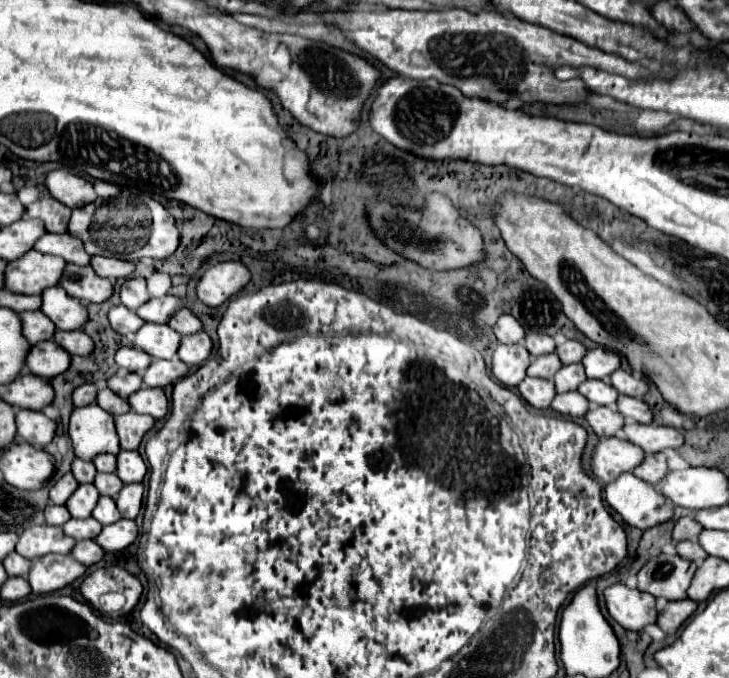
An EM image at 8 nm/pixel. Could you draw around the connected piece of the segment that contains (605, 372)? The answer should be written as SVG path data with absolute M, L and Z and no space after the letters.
M597 346L587 352L587 356L583 358L583 366L585 366L587 378L603 380L603 378L611 376L621 366L621 356L615 350Z

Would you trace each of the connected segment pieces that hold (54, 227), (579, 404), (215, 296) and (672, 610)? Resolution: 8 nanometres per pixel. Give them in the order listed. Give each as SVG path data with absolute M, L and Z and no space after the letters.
M45 196L45 198L41 198L41 200L27 206L25 218L41 218L41 220L45 220L47 232L65 234L67 226L69 226L71 210L65 204L57 202L55 198Z
M567 392L567 394L557 394L551 406L555 412L559 412L563 416L581 418L589 410L589 400L585 396L581 396L579 392Z
M219 262L211 266L197 284L197 296L207 306L221 306L251 280L249 268L241 262Z
M677 600L677 602L669 602L667 606L665 606L665 610L659 614L659 618L657 618L657 624L659 624L659 628L663 630L663 632L667 632L667 634L675 634L679 628L681 628L681 624L693 614L697 610L697 602L693 602L693 600Z

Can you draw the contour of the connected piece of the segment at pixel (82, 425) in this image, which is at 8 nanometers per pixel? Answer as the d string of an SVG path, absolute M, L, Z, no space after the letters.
M97 404L75 408L69 422L69 436L75 456L81 460L93 460L97 454L117 454L119 440L115 432L113 414L105 412Z

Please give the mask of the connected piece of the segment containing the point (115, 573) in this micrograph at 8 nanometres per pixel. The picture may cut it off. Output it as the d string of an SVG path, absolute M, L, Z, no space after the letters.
M119 566L99 568L91 572L81 584L83 598L95 610L109 615L109 618L129 614L137 606L141 592L141 582Z

